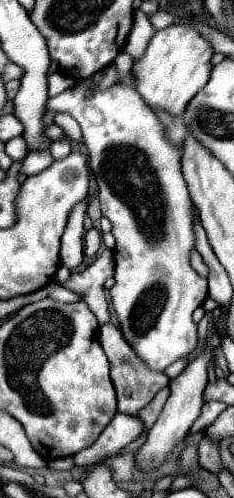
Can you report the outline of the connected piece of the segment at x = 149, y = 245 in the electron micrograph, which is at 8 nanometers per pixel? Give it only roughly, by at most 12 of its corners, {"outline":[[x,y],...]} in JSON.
{"outline":[[127,83],[49,97],[113,223],[111,301],[151,371],[197,347],[207,279],[181,155]]}

